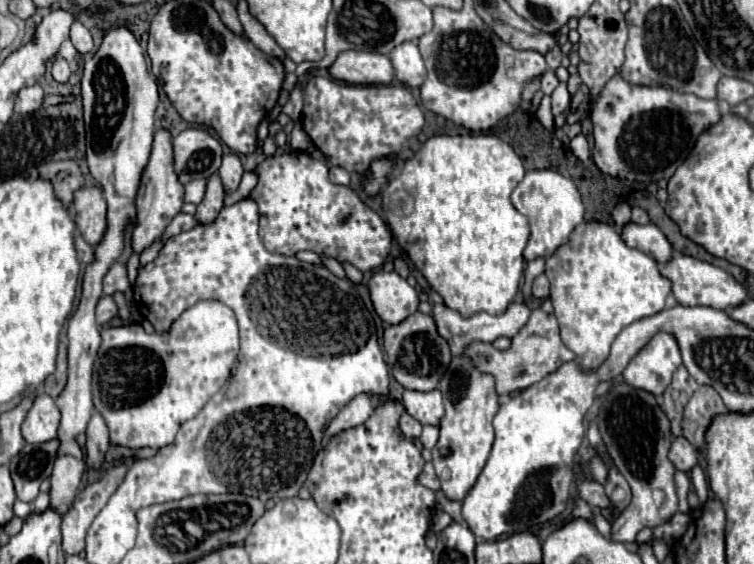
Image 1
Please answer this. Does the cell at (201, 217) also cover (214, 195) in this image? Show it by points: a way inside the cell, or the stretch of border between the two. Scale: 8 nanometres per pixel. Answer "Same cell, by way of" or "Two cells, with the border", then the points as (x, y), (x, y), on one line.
Same cell, by way of (209, 206)

